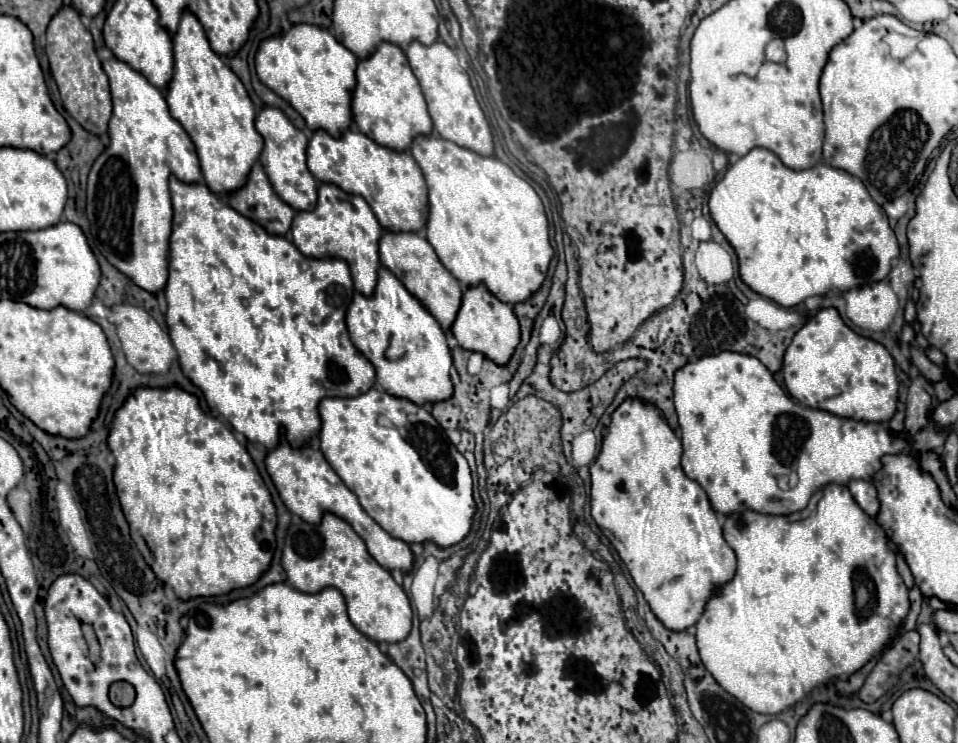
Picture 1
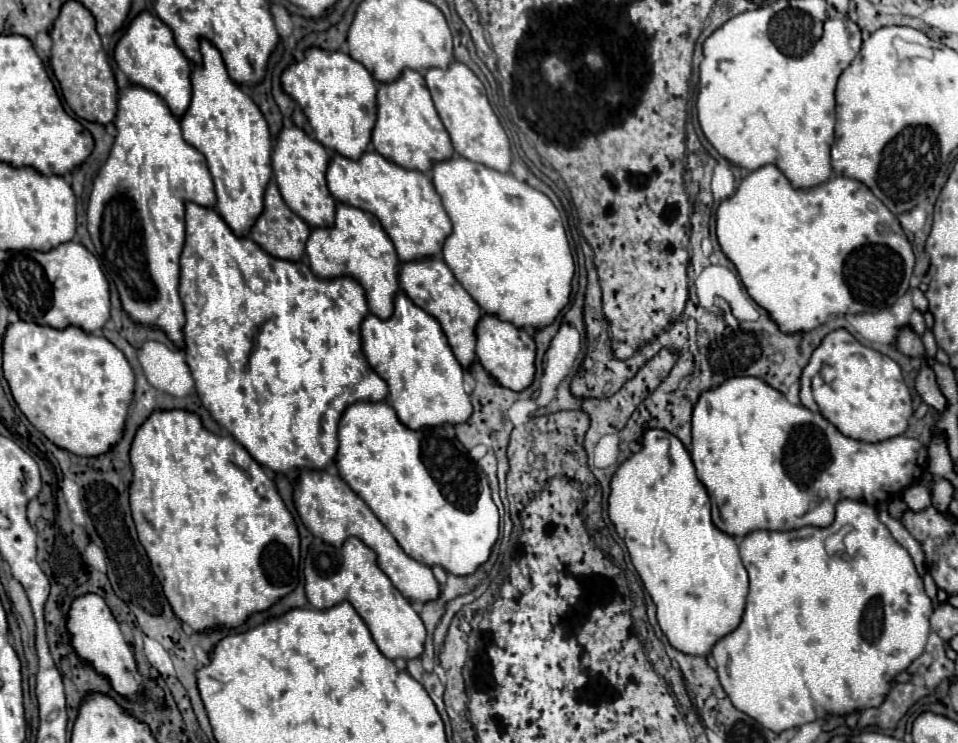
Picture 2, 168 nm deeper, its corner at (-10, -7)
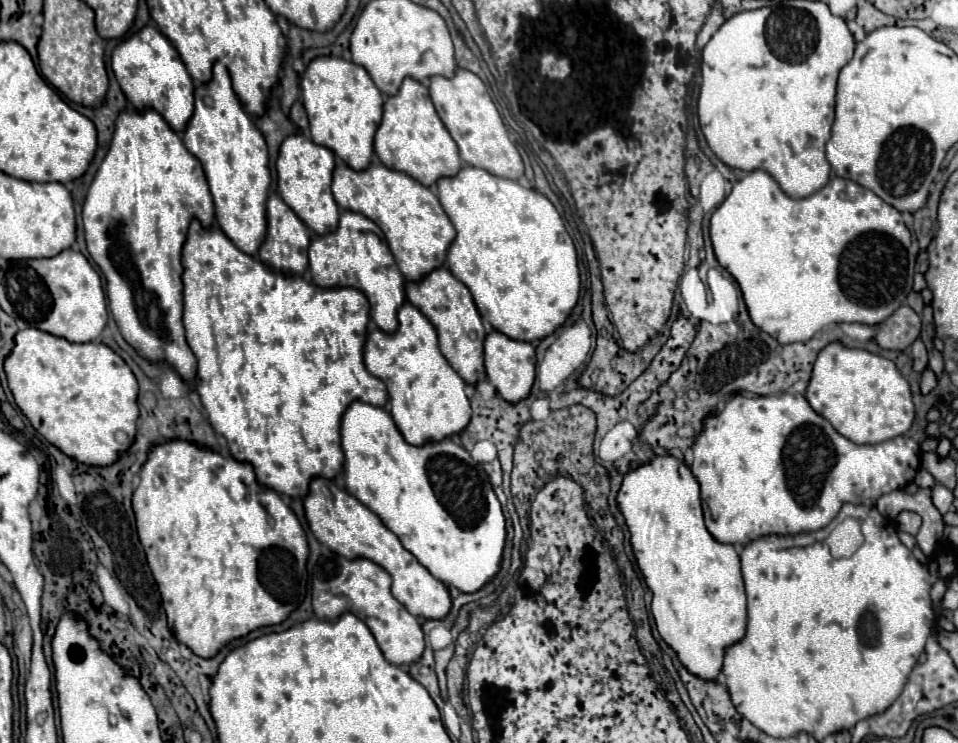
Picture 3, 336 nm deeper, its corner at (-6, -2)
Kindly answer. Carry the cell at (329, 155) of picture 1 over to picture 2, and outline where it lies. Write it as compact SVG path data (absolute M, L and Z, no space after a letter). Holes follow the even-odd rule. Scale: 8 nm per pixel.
M364 152L358 160L334 154L328 164L326 180L338 202L372 212L380 220L402 262L440 256L442 244L452 232L452 222L428 174L402 168L378 152Z

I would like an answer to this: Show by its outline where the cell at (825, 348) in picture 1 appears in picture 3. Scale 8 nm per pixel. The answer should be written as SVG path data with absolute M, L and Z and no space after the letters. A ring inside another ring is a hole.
M830 343L826 345L812 371L812 379L806 391L808 403L818 411L818 415L826 417L834 429L844 435L846 439L854 443L882 443L888 439L894 439L898 435L904 435L912 421L914 421L914 403L912 403L912 393L908 381L900 375L896 365L890 359L884 359L880 355L868 353L864 349L848 349L840 343Z

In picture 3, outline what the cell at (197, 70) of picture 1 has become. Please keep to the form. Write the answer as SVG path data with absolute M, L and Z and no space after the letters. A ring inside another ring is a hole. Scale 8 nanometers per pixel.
M218 61L212 81L194 91L196 109L182 135L186 149L202 163L216 207L216 223L224 235L246 255L256 255L266 239L266 199L270 187L268 149L262 133L242 109L228 75Z

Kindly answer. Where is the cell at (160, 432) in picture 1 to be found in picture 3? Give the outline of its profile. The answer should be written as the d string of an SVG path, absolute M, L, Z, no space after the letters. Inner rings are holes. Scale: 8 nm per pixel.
M170 441L150 451L140 479L132 497L138 537L162 595L168 629L178 643L190 647L198 657L210 659L234 639L260 627L280 625L304 601L308 589L306 533L286 501L276 491L258 485L248 463L200 449L194 443Z

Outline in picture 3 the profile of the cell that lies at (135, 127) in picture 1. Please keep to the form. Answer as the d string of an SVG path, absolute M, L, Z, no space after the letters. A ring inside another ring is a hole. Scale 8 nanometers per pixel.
M146 109L144 113L138 113L138 111L120 113L120 117L116 119L116 131L114 131L110 149L108 149L106 159L102 161L102 165L100 165L100 169L98 169L92 185L90 185L90 189L88 189L88 195L86 195L86 201L84 201L84 209L82 209L82 221L84 221L84 233L86 233L88 253L106 279L108 307L112 311L114 321L116 321L122 337L126 339L126 343L130 343L136 349L136 353L140 357L148 359L148 361L152 361L152 363L164 361L170 367L174 367L174 371L178 371L178 375L182 377L182 381L190 383L190 387L194 385L194 379L196 379L196 357L194 357L192 349L186 343L184 325L182 325L182 311L184 311L184 301L182 301L182 291L184 291L184 285L182 285L182 271L184 271L182 269L182 245L186 241L188 225L190 225L192 219L198 219L200 225L204 225L204 229L212 227L212 223L214 223L214 203L212 203L212 195L210 195L208 181L206 181L206 175L202 171L200 161L184 147L182 139L176 135L176 131L170 129L170 125L162 119L160 113L156 113L152 109Z

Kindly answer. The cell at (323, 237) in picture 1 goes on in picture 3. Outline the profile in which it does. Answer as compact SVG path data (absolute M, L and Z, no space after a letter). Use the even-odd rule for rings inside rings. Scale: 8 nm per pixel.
M344 211L334 233L312 239L308 259L314 285L324 289L354 287L362 291L370 303L370 315L378 329L384 333L394 333L398 329L398 309L406 301L406 281L394 263L380 227L374 221L354 211Z

